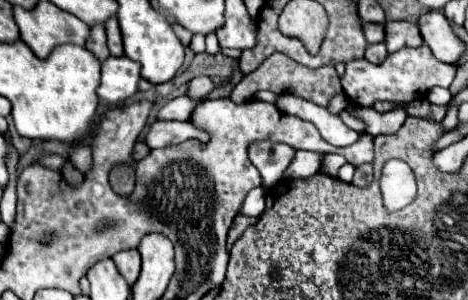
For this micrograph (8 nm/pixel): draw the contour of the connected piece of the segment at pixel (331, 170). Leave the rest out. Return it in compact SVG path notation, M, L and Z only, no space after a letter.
M324 154L322 160L320 160L320 170L318 170L318 172L336 178L336 176L338 176L338 170L340 170L342 164L345 163L347 163L347 160L344 156L338 156L338 154Z

